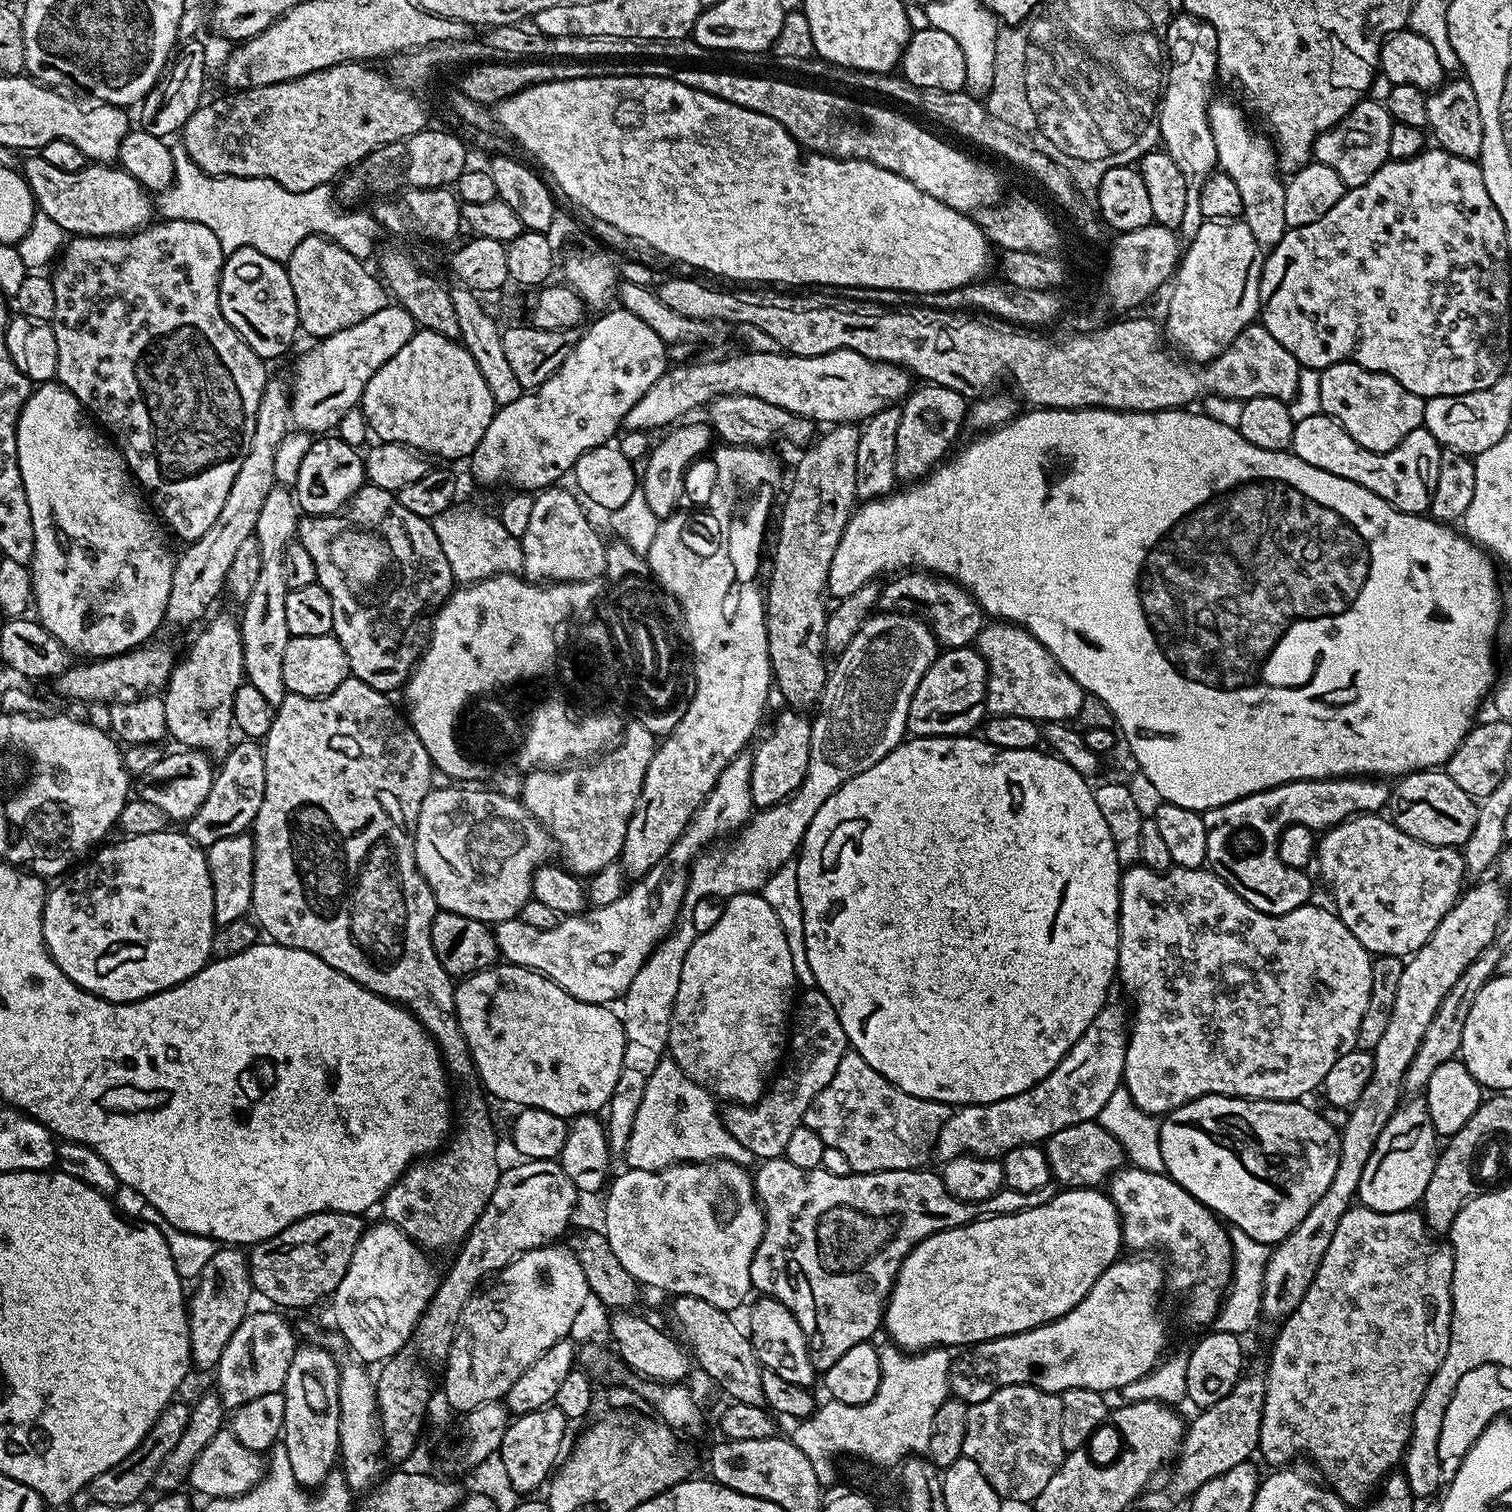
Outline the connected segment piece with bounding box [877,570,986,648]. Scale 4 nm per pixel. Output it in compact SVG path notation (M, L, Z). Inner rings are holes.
M912 570L901 573L893 577L886 586L881 587L880 596L877 600L877 609L879 611L905 611L914 606L929 627L935 634L937 643L947 648L964 648L975 643L978 633L986 623L986 617L980 608L980 604L956 581L948 577L942 577L935 573L928 573L923 570Z

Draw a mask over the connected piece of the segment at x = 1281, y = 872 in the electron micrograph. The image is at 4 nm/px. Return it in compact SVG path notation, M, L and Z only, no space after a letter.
M1335 776L1329 780L1295 780L1282 786L1274 786L1270 790L1255 792L1249 796L1238 798L1226 806L1211 808L1203 813L1206 834L1207 867L1234 894L1238 894L1254 910L1262 910L1266 914L1281 916L1290 914L1290 910L1298 910L1313 899L1312 880L1307 871L1286 866L1282 858L1278 858L1278 838L1286 826L1301 824L1313 830L1327 830L1352 816L1365 814L1380 814L1388 808L1390 784L1384 778L1369 778L1367 776Z

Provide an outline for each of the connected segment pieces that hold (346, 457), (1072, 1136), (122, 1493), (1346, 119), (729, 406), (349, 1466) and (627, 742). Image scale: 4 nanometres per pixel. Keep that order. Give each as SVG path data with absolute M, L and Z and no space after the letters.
M324 434L313 439L310 450L306 450L306 458L302 458L302 466L298 466L294 485L296 506L301 513L310 516L335 516L365 483L364 456L342 442L339 436Z
M1096 1120L1066 1126L1066 1130L1058 1130L1043 1141L1042 1147L1046 1162L1052 1171L1053 1181L1064 1190L1103 1185L1126 1164L1126 1157L1118 1138L1114 1138L1114 1134L1110 1134L1110 1130L1106 1130Z
M173 1402L167 1404L160 1412L160 1416L154 1422L152 1429L146 1434L146 1438L142 1438L139 1446L121 1458L118 1466L110 1466L110 1470L98 1474L98 1478L94 1478L88 1483L86 1492L87 1495L92 1495L89 1496L91 1503L105 1504L106 1506L126 1506L126 1502L141 1499L145 1495L143 1492L149 1491L162 1458L166 1458L166 1454L170 1454L174 1450L174 1446L178 1446L178 1438L182 1438L182 1433L186 1431L188 1410L189 1405L187 1403Z
M1369 98L1358 101L1333 128L1328 128L1316 139L1315 163L1330 166L1330 170L1334 170L1334 174L1338 174L1338 178L1342 178L1345 189L1357 188L1362 186L1362 182L1370 182L1370 178L1374 178L1377 170L1387 164L1390 159L1388 151L1390 150L1390 130L1393 123L1392 116L1383 103Z
M744 394L719 396L707 405L707 423L717 437L721 436L724 444L743 444L754 448L768 448L775 440L785 440L788 444L808 446L813 443L813 421L805 416L795 416L792 412L782 410L778 406L770 406L770 402L762 402L762 398L754 398Z
M356 1362L351 1363L344 1364L340 1368L341 1424L338 1426L338 1434L340 1435L338 1464L349 1488L367 1490L373 1487L382 1476L380 1460L376 1457L376 1448L378 1452L376 1385L373 1377L371 1375L368 1377L369 1369L367 1367Z
M628 722L625 723L618 743L599 758L583 766L533 770L523 777L518 799L526 806L529 814L548 831L551 843L560 847L559 859L569 872L587 878L601 872L607 864L617 863L621 859L626 842L626 826L630 826L630 818L638 806L642 782L646 782L646 766L650 766L650 758L654 758L657 747L658 738L650 734L650 730L646 730L643 722Z

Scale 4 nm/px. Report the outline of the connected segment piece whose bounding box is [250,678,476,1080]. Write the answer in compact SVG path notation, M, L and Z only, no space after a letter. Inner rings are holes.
M349 678L332 693L322 697L304 697L302 694L288 692L283 702L275 709L270 730L262 741L266 762L266 794L262 794L262 806L258 806L256 820L250 829L254 848L254 894L250 912L255 923L262 929L263 935L265 932L268 935L265 937L271 943L294 950L306 950L322 958L326 966L346 974L366 990L408 1009L412 1017L430 1033L432 1041L440 1047L440 1056L444 1060L449 1077L456 1079L457 1076L460 1080L473 1079L476 1076L476 1068L472 1064L472 1055L458 1022L454 980L442 966L442 962L438 962L438 954L434 954L430 938L432 923L438 911L436 899L426 878L422 878L422 874L416 868L416 823L422 810L422 802L434 787L432 759L430 754L426 754L426 746L422 746L412 725L401 713L400 716L396 713L395 706L388 700L391 699L385 693L366 686L366 682Z

